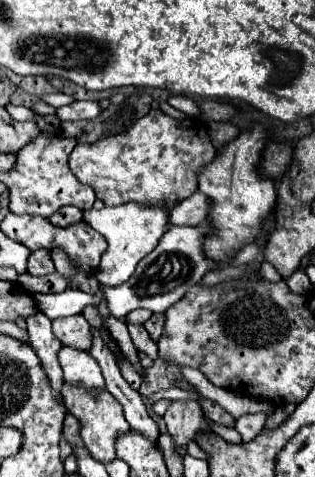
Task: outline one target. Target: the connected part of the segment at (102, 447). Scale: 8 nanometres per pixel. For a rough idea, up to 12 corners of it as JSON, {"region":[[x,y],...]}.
{"region":[[65,387],[67,413],[97,461],[115,459],[115,435],[129,427],[107,391]]}

